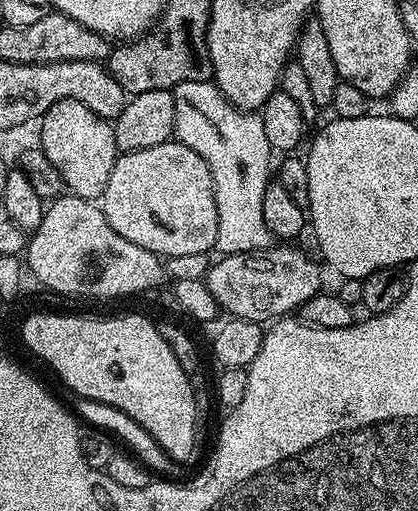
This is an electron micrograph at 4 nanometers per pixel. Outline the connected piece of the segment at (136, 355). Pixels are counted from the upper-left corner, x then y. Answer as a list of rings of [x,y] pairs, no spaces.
[[[34,312],[22,324],[22,340],[75,392],[75,397],[95,400],[128,414],[128,418],[144,426],[144,430],[148,430],[148,434],[152,434],[152,438],[160,442],[160,446],[173,458],[175,465],[182,466],[193,458],[194,451],[198,448],[198,400],[194,397],[193,386],[190,385],[191,377],[180,366],[180,362],[176,362],[176,354],[172,354],[172,346],[164,342],[157,323],[153,319],[150,321],[146,316],[65,316],[62,312]]]

